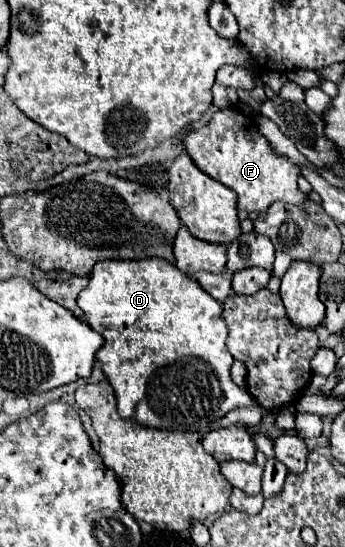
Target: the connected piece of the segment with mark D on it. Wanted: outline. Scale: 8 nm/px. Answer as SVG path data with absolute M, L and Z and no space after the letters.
M148 257L136 261L96 263L90 283L78 295L78 305L82 307L88 325L104 337L104 345L96 357L114 387L122 419L134 417L148 427L206 433L208 425L220 421L232 409L258 407L256 399L252 399L252 395L238 387L230 377L230 365L234 359L226 347L228 327L222 319L222 305L166 259Z

